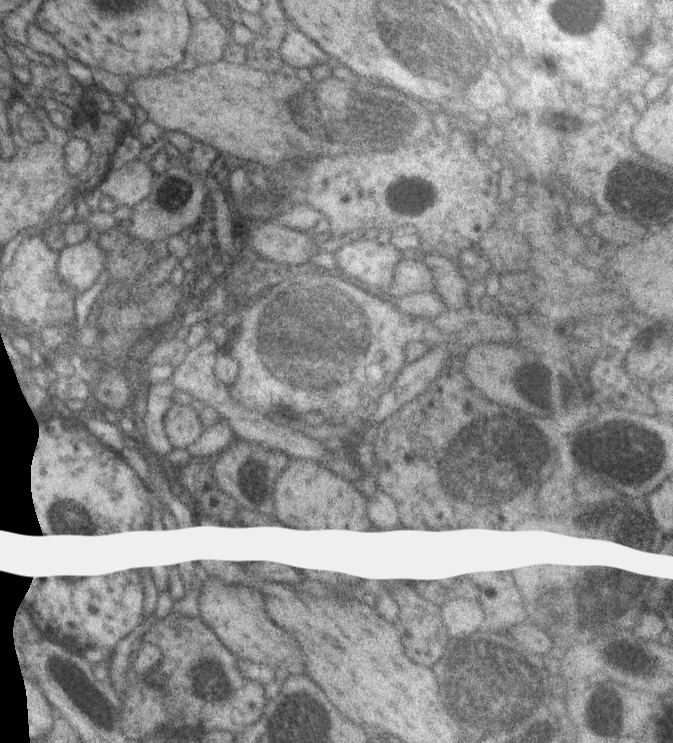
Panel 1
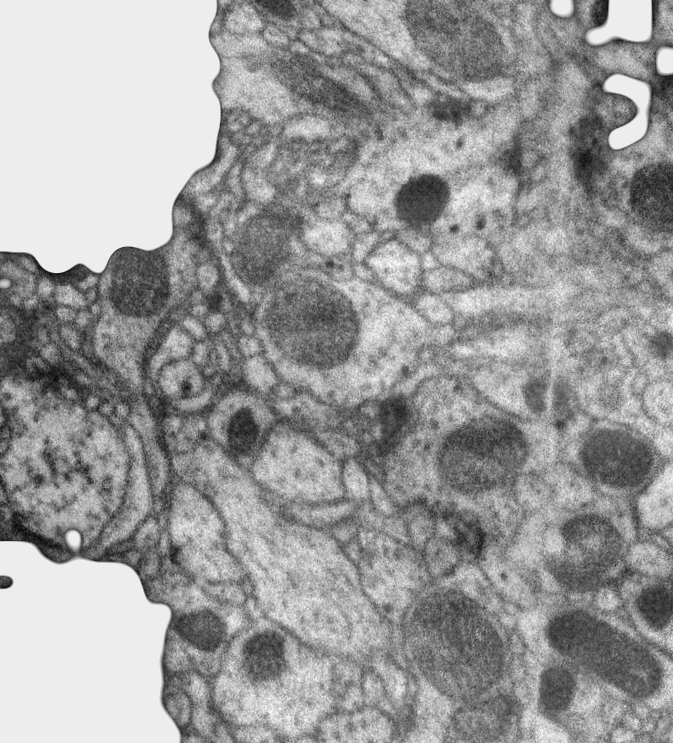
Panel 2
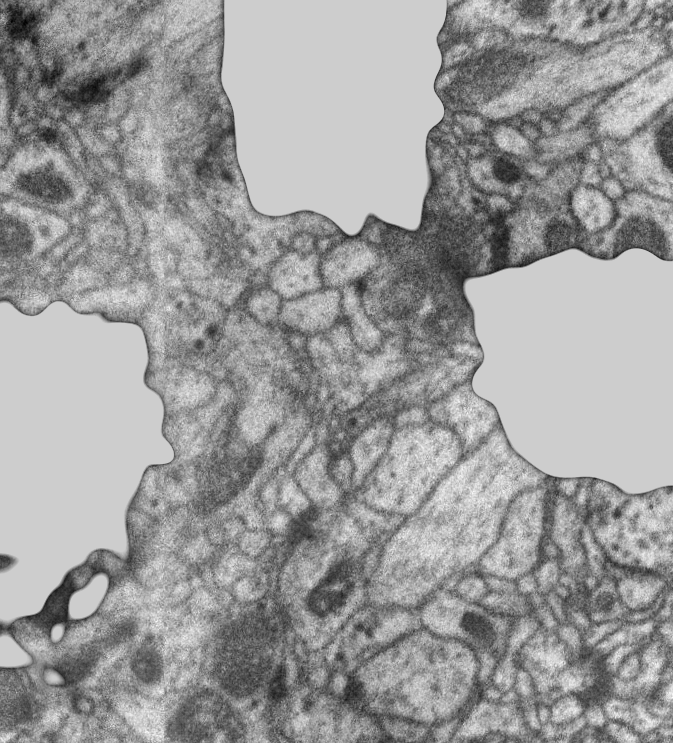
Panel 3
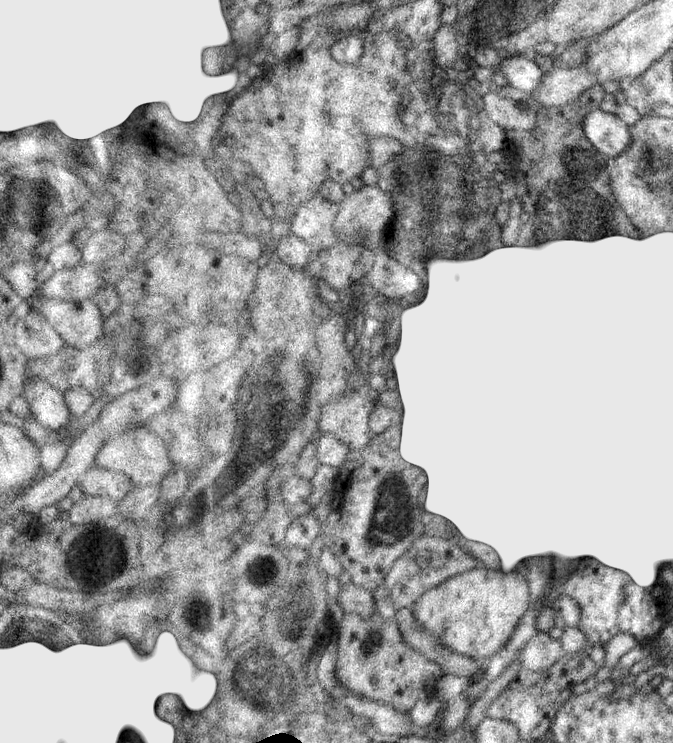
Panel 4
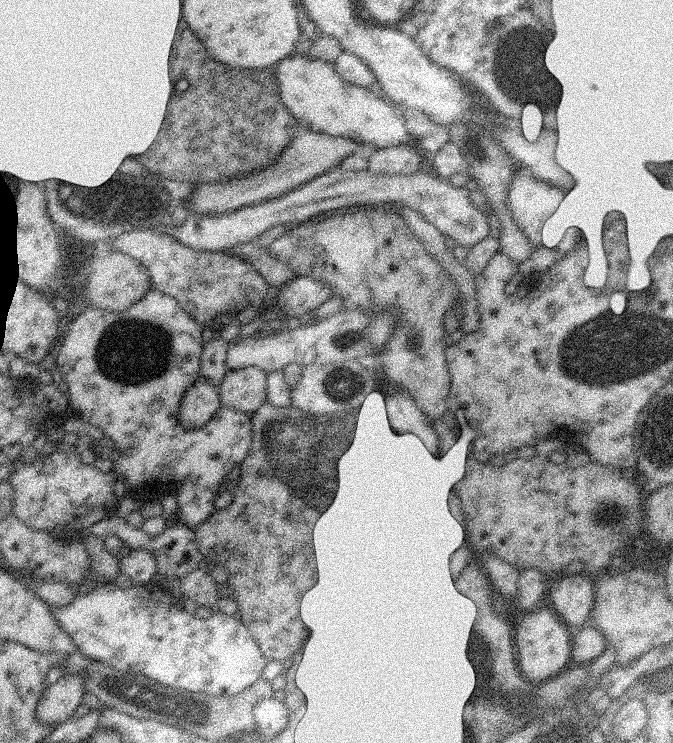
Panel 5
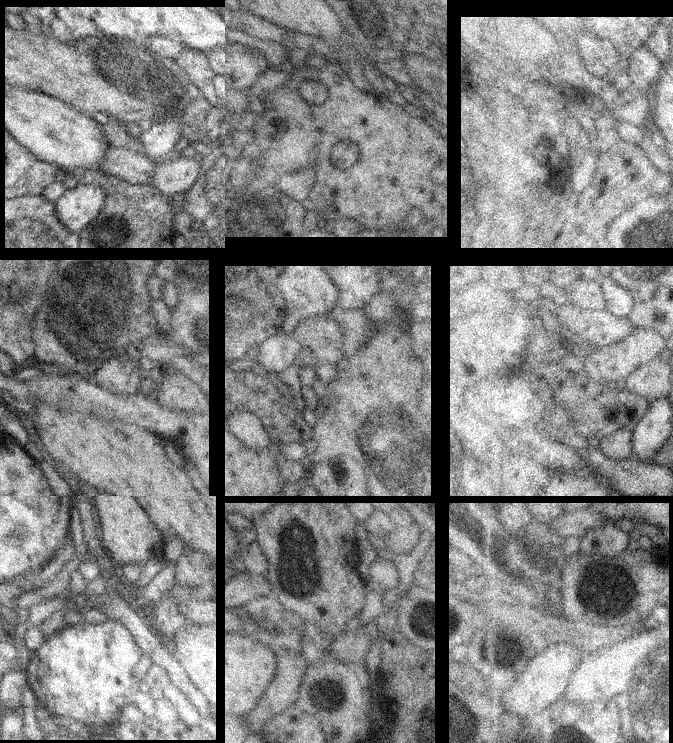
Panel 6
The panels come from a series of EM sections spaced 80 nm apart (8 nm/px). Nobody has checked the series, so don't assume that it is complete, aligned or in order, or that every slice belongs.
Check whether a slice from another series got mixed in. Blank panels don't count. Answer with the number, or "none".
5

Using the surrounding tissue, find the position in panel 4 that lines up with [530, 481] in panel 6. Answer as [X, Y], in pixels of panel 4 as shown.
[167, 430]

